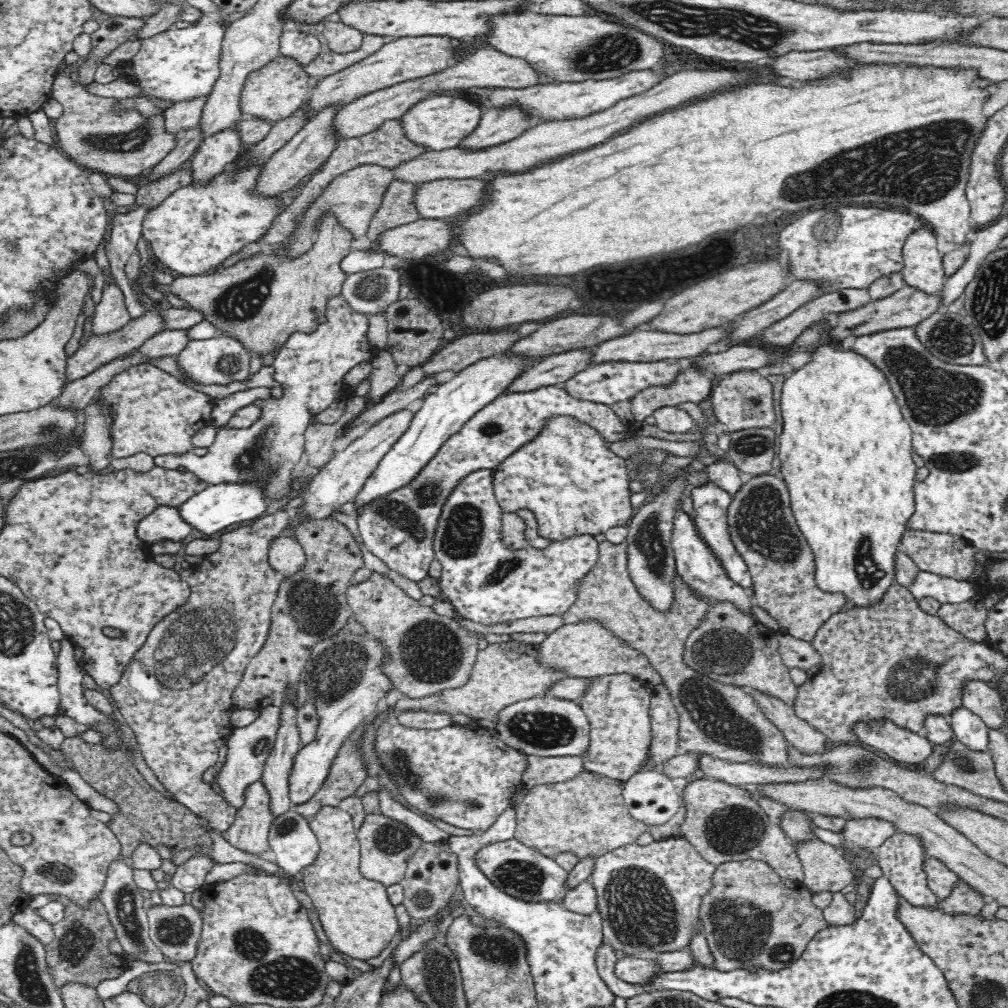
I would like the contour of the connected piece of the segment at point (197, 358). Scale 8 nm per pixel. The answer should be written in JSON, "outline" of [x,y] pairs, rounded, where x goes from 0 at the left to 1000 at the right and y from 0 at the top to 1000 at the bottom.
{"outline":[[[224,331],[204,337],[189,337],[175,354],[184,373],[194,381],[226,381],[242,377],[249,371],[248,347],[235,335]]]}

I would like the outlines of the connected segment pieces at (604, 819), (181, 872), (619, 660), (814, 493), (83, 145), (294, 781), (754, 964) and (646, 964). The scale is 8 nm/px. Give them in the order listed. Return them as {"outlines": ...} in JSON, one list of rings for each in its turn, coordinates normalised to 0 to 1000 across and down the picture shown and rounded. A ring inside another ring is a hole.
{"outlines":[[[[581,764],[563,774],[532,778],[512,802],[510,829],[544,851],[567,845],[571,855],[591,853],[610,841],[629,837],[643,820],[625,808],[618,782],[619,775]]],[[[204,848],[188,850],[185,855],[176,858],[170,877],[183,887],[190,887],[193,883],[201,882],[200,878],[210,859],[210,852]]],[[[589,613],[556,621],[536,639],[535,649],[536,656],[542,662],[554,664],[554,666],[562,668],[563,672],[587,674],[588,672],[625,669],[645,680],[659,677],[641,650],[629,642],[625,642],[621,636],[617,636],[597,618],[589,616]]],[[[825,340],[813,342],[804,349],[804,357],[796,362],[796,365],[788,367],[784,375],[780,375],[775,387],[774,402],[777,413],[776,430],[770,438],[772,456],[775,458],[775,468],[779,479],[784,486],[786,506],[790,510],[790,518],[796,524],[796,530],[800,532],[802,540],[808,546],[810,554],[809,576],[812,583],[821,588],[835,588],[840,596],[847,597],[849,602],[864,601],[874,597],[875,591],[888,575],[887,550],[893,541],[893,534],[899,528],[899,518],[907,510],[907,472],[909,472],[909,460],[905,455],[906,427],[901,418],[896,414],[896,409],[891,402],[888,391],[884,386],[879,372],[862,355],[847,349],[845,346],[831,346],[831,341]]],[[[69,74],[55,76],[50,95],[54,96],[62,105],[63,113],[56,118],[54,131],[57,138],[57,147],[75,161],[81,167],[96,169],[105,175],[137,179],[151,166],[159,163],[167,153],[171,152],[177,143],[177,132],[169,132],[163,113],[145,116],[140,109],[122,107],[122,98],[114,96],[101,96],[87,90],[89,83],[71,80]]],[[[341,624],[331,633],[319,635],[309,645],[301,668],[305,687],[311,692],[316,710],[315,730],[294,747],[287,768],[287,791],[290,798],[304,796],[319,780],[335,743],[352,726],[359,714],[371,708],[375,694],[389,683],[380,669],[379,642],[366,629],[349,629]]],[[[742,852],[712,858],[702,887],[696,889],[693,903],[694,921],[706,947],[706,958],[720,964],[730,961],[749,963],[756,959],[770,963],[784,958],[794,950],[809,927],[822,918],[817,903],[806,895],[805,885],[797,875],[775,871],[757,853]]],[[[621,947],[615,951],[611,951],[609,967],[619,974],[625,976],[637,976],[643,974],[647,968],[656,964],[651,953],[647,953],[646,949]]]]}

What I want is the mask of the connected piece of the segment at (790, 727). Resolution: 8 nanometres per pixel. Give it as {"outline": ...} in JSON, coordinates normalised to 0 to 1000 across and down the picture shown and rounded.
{"outline":[[[738,681],[735,683],[748,693],[748,697],[754,701],[758,710],[762,711],[777,727],[781,737],[788,739],[794,746],[798,748],[815,746],[823,738],[817,728],[809,724],[789,707],[786,699],[749,683]]]}

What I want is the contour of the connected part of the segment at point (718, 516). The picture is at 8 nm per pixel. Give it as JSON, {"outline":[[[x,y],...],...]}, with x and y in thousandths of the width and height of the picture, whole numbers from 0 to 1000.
{"outline":[[[702,476],[693,482],[688,482],[685,488],[688,496],[687,513],[689,516],[690,524],[693,531],[701,538],[701,541],[708,547],[713,558],[717,560],[721,570],[732,580],[738,583],[747,581],[747,573],[743,566],[742,561],[738,559],[738,555],[732,551],[732,547],[728,545],[726,537],[724,537],[724,529],[722,529],[722,521],[720,521],[720,506],[726,498],[726,491],[714,484],[708,478]]]}

